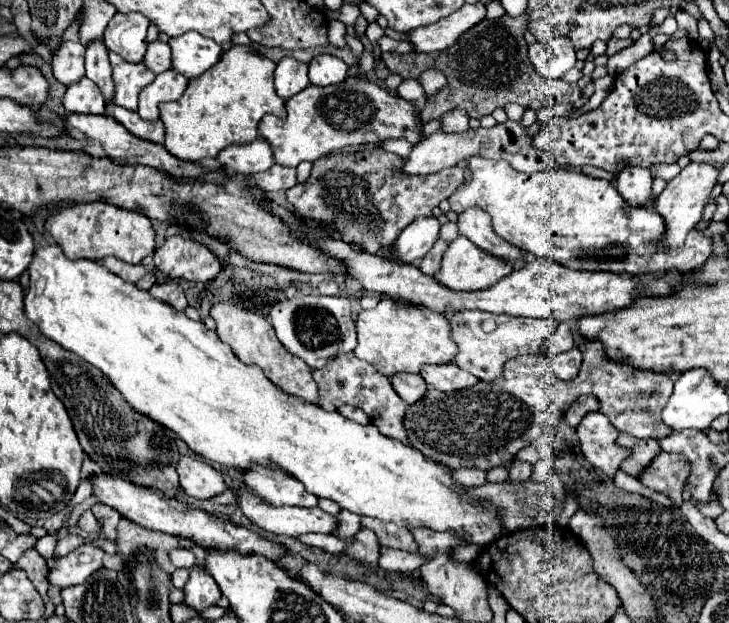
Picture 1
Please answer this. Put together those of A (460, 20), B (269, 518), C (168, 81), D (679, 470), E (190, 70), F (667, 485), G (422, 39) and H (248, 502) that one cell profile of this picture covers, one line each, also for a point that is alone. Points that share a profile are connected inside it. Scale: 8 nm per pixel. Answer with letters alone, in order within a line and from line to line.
A G
B H
C
D F
E

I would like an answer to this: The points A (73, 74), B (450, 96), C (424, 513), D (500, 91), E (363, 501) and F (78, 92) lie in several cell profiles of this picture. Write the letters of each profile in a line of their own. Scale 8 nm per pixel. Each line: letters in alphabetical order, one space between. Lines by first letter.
A
B D
C E
F

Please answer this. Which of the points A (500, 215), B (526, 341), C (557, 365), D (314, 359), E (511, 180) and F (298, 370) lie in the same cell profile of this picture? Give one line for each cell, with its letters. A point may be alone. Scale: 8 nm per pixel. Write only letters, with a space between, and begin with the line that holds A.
A E
B
C
D
F

